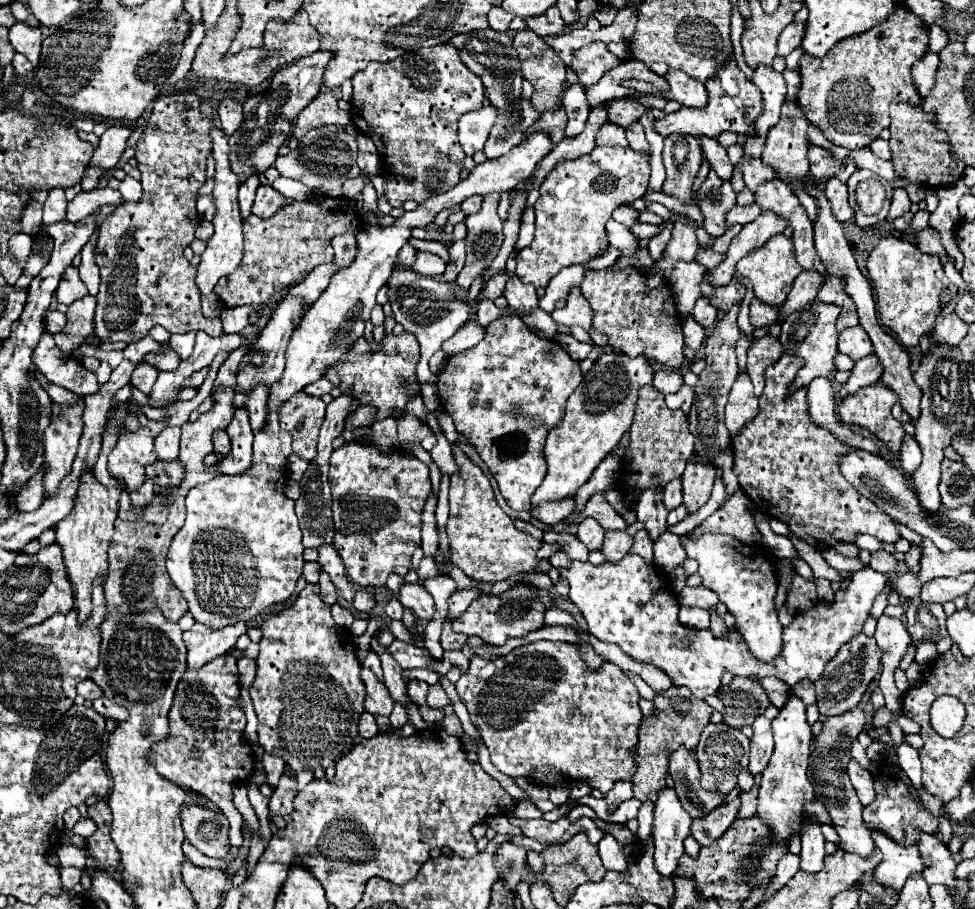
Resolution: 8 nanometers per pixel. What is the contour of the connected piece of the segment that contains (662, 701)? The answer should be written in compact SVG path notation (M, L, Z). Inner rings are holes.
M671 686L665 692L657 692L653 698L653 714L645 716L639 724L639 742L637 750L633 750L633 758L637 764L637 772L633 774L633 796L641 802L657 802L657 792L667 786L667 774L669 774L669 758L671 752L675 752L679 746L685 746L689 752L697 748L701 730L709 724L709 716L713 708L701 700L695 698L687 688Z

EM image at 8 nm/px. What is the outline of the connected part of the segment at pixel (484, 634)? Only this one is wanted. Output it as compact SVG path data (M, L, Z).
M517 584L499 596L485 594L485 596L479 596L477 600L473 600L473 604L469 604L469 608L461 614L461 618L457 618L453 622L453 630L463 632L467 636L479 636L487 644L503 646L509 638L523 638L529 632L543 628L545 610L547 610L547 606L539 600L535 586Z

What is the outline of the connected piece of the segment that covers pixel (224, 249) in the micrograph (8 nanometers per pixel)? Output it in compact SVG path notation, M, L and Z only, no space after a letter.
M215 126L211 130L211 140L213 140L213 150L211 156L215 158L215 190L213 190L213 204L217 208L215 218L213 218L213 226L215 226L215 234L207 240L207 248L201 254L201 264L197 266L197 286L201 290L203 296L203 314L205 316L219 316L221 314L221 304L213 292L213 286L217 284L217 280L225 274L231 274L243 258L243 228L241 228L241 214L239 214L239 204L237 204L237 188L241 184L241 180L237 180L237 174L229 168L229 144L227 144L227 136Z

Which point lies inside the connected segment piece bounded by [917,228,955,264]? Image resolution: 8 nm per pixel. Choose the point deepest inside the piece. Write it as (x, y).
(928, 240)

